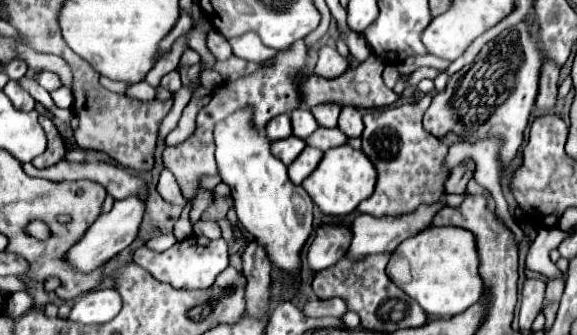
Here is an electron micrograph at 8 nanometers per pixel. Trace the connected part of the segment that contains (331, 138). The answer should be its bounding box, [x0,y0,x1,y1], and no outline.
[308,127,348,151]

